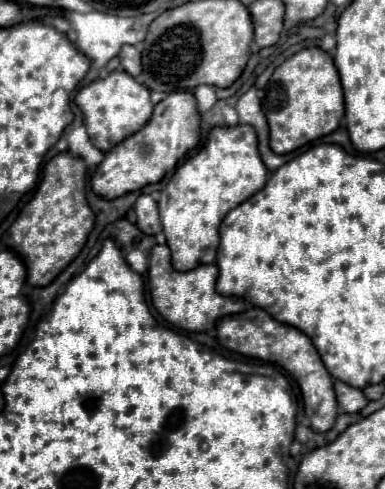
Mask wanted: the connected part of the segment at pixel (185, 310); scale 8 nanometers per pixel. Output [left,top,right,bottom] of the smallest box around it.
[149,246,251,332]

